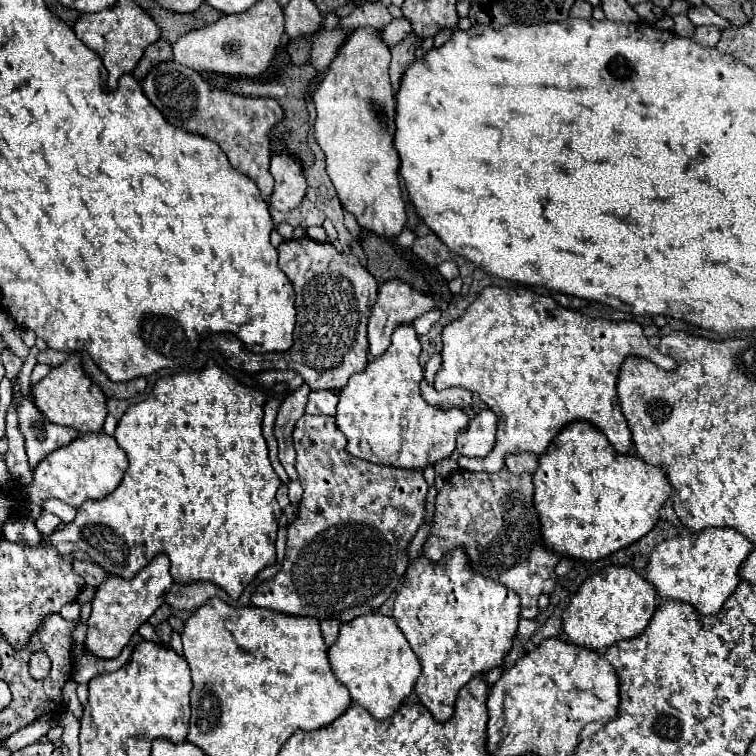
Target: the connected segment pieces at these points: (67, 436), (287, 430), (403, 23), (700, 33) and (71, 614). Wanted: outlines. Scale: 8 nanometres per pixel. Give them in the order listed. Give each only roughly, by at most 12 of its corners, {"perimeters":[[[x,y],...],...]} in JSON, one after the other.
{"perimeters":[[[31,394],[15,404],[31,470],[79,436],[49,424]],[[309,386],[285,398],[275,422],[279,460],[297,480],[291,432],[303,416]],[[395,18],[381,32],[395,46],[411,32],[407,18]],[[695,26],[689,36],[695,44],[713,48],[721,30],[715,26]],[[69,603],[59,612],[65,620],[80,622],[80,604]]]}

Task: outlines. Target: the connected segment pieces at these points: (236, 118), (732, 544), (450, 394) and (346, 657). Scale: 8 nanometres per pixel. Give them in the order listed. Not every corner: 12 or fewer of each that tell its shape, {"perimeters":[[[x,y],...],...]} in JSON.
{"perimeters":[[[173,60],[143,92],[163,116],[219,144],[261,196],[273,194],[273,98],[213,88]],[[733,528],[663,540],[657,594],[717,614],[753,546]],[[421,382],[421,396],[429,404],[465,408],[473,394],[463,388],[435,390]],[[379,612],[343,624],[329,660],[379,720],[411,694],[421,664]]]}

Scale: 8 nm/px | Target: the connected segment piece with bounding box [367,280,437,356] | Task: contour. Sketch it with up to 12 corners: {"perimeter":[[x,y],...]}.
{"perimeter":[[403,280],[379,286],[369,352],[389,348],[393,330],[437,306]]}

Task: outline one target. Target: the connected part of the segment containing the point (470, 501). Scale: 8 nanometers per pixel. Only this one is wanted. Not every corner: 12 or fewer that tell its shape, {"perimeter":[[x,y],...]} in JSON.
{"perimeter":[[455,470],[423,544],[519,594],[555,590],[531,474]]}

